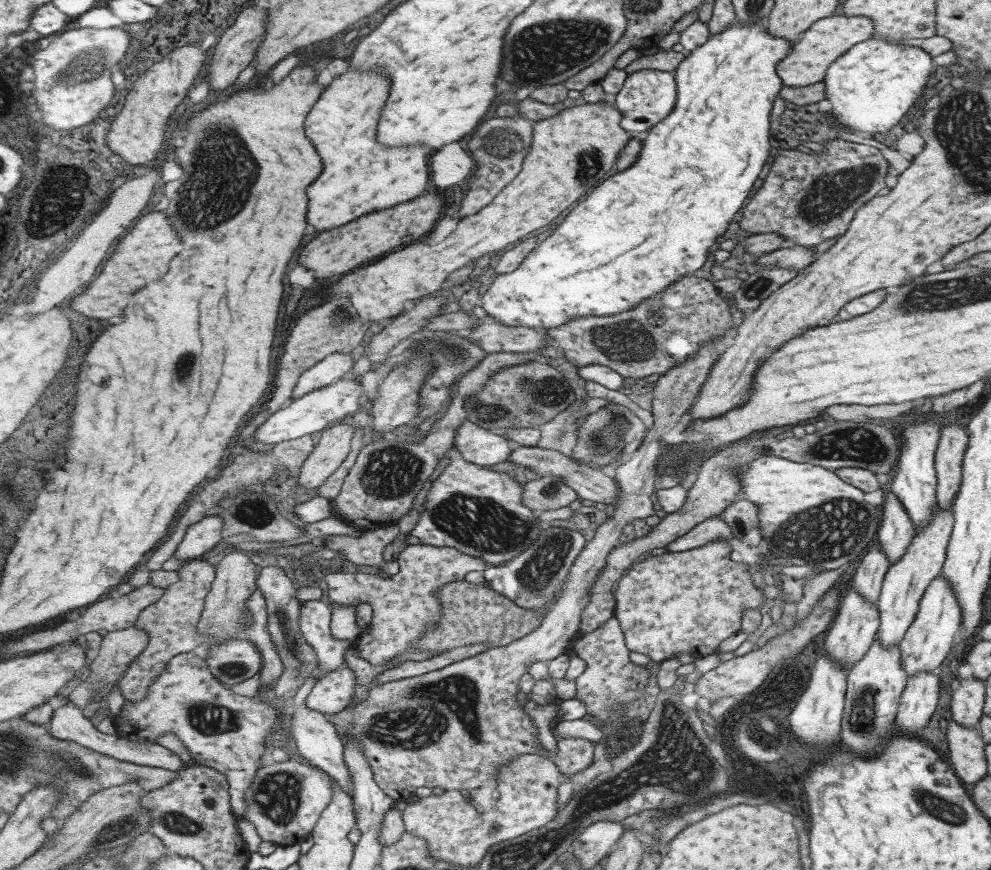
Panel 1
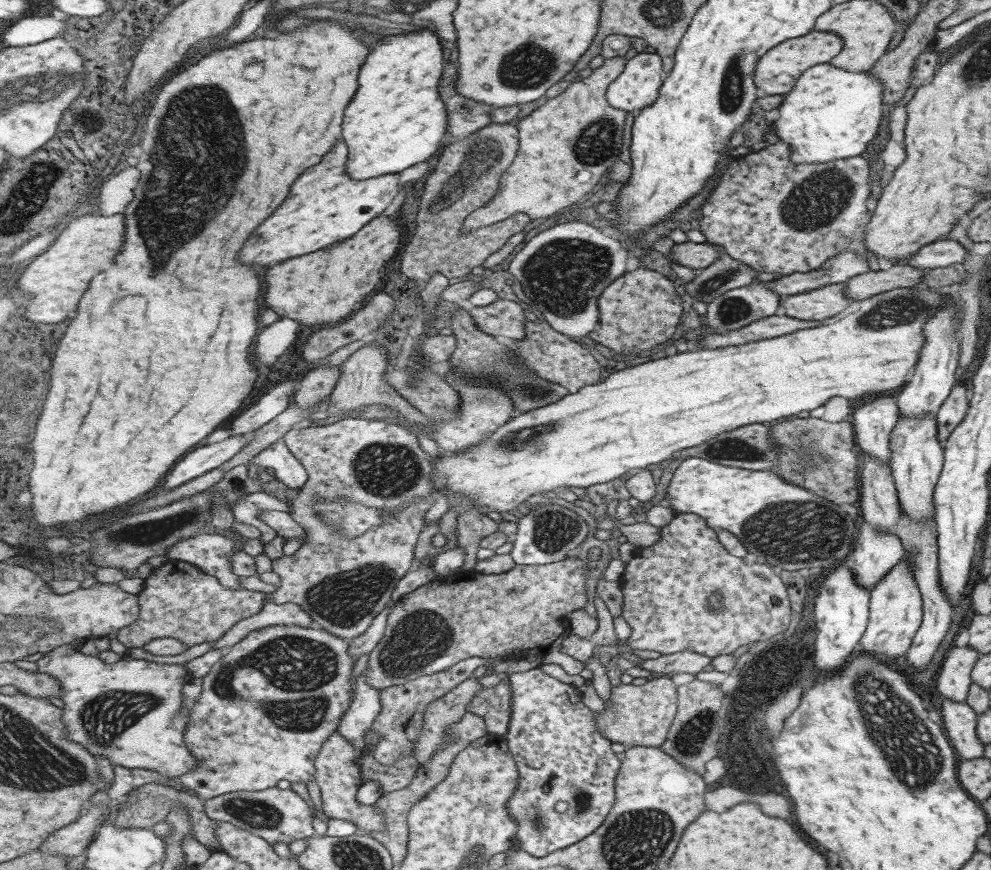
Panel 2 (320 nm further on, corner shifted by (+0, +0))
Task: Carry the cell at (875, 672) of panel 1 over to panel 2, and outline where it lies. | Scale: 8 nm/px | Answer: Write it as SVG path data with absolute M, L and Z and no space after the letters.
M903 559L885 573L869 594L868 623L858 642L861 653L875 655L880 661L899 665L922 621L922 599L914 577Z

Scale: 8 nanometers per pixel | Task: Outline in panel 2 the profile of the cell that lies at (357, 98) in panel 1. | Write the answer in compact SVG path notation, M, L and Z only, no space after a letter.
M341 140L337 142L337 150L333 150L325 162L309 168L301 178L297 178L289 200L285 200L283 206L269 216L259 230L253 232L253 238L245 242L245 250L241 250L241 262L269 266L287 258L317 252L355 236L379 214L383 214L387 206L391 206L391 202L399 196L399 175L385 174L367 180L353 180L346 171L347 154L347 143Z

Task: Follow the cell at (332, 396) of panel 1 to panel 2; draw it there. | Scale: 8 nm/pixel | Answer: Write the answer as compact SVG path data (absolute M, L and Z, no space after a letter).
M252 433L237 434L209 444L209 446L197 447L194 451L189 452L181 462L177 462L177 466L173 466L173 470L169 472L169 476L165 478L159 491L177 489L195 478L221 468L229 460L235 458L243 448L247 448L251 441Z

